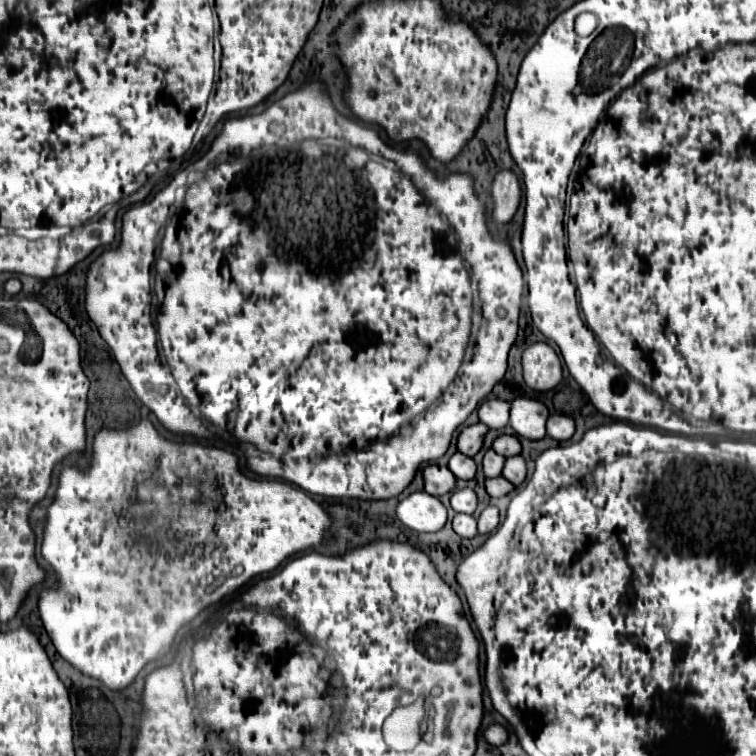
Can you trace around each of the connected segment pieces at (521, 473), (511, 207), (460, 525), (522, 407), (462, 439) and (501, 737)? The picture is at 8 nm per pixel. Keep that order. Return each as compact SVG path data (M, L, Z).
M512 455L512 457L508 457L506 463L504 463L504 469L502 469L502 475L504 475L510 483L520 485L520 483L524 481L524 477L526 477L526 463L524 463L522 455Z
M500 171L492 185L492 219L496 225L506 225L512 221L520 203L520 183L512 171Z
M456 513L454 521L452 521L454 531L464 537L464 539L472 539L476 535L476 519L472 515L466 513Z
M518 397L510 403L510 427L526 439L542 439L546 435L548 407L532 397Z
M484 423L464 427L458 435L458 451L468 457L474 457L482 447L482 439L484 439L486 431L488 431L488 427Z
M492 723L492 725L488 725L486 731L484 731L484 739L486 739L490 745L502 745L502 743L508 739L508 733L506 733L506 729L504 729L502 725Z

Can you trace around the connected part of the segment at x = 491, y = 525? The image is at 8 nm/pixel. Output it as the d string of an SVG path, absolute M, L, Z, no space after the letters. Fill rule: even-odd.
M486 507L478 517L478 533L486 535L486 533L492 533L496 527L498 527L498 509Z

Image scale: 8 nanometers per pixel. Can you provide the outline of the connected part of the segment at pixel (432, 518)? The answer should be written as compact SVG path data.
M420 491L400 501L396 517L412 531L434 533L446 525L446 507L440 503L438 497Z

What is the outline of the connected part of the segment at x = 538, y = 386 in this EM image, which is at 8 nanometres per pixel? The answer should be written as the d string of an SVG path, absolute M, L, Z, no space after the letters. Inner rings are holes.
M534 343L522 353L524 381L534 391L550 391L562 379L562 365L548 343Z

